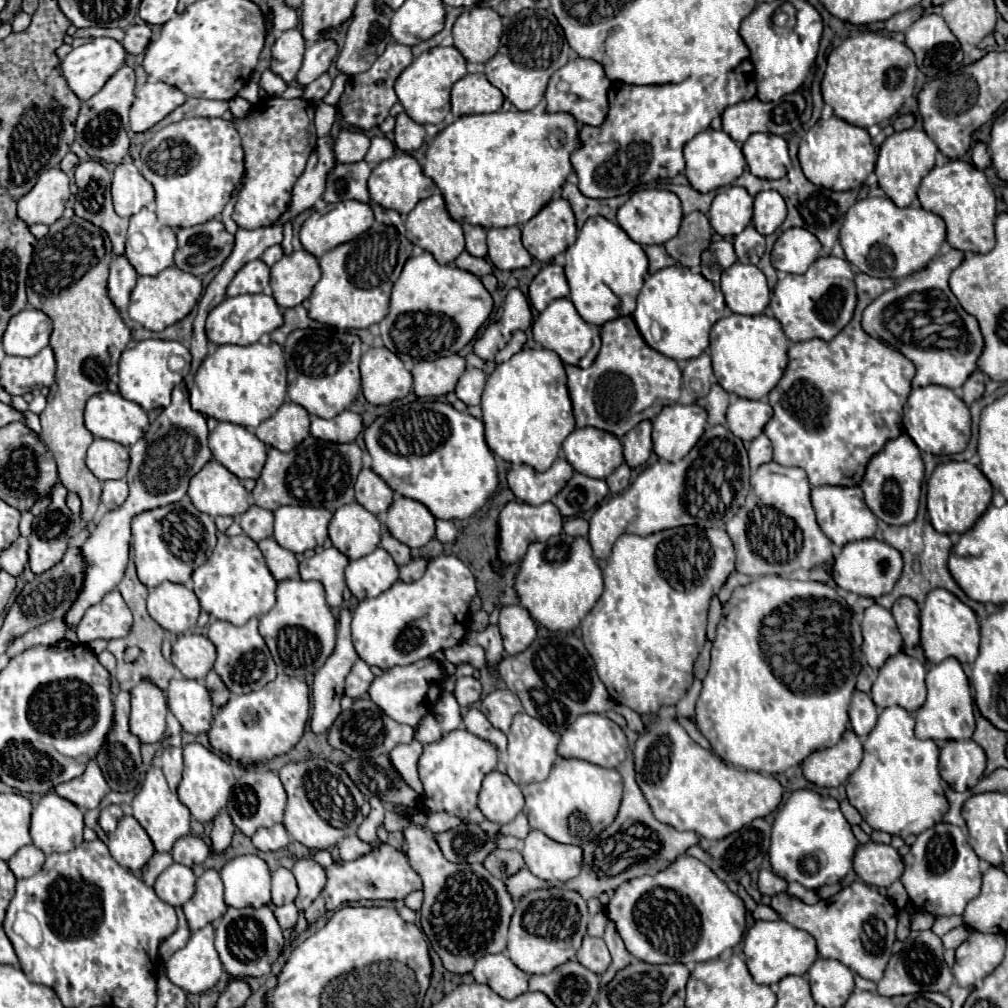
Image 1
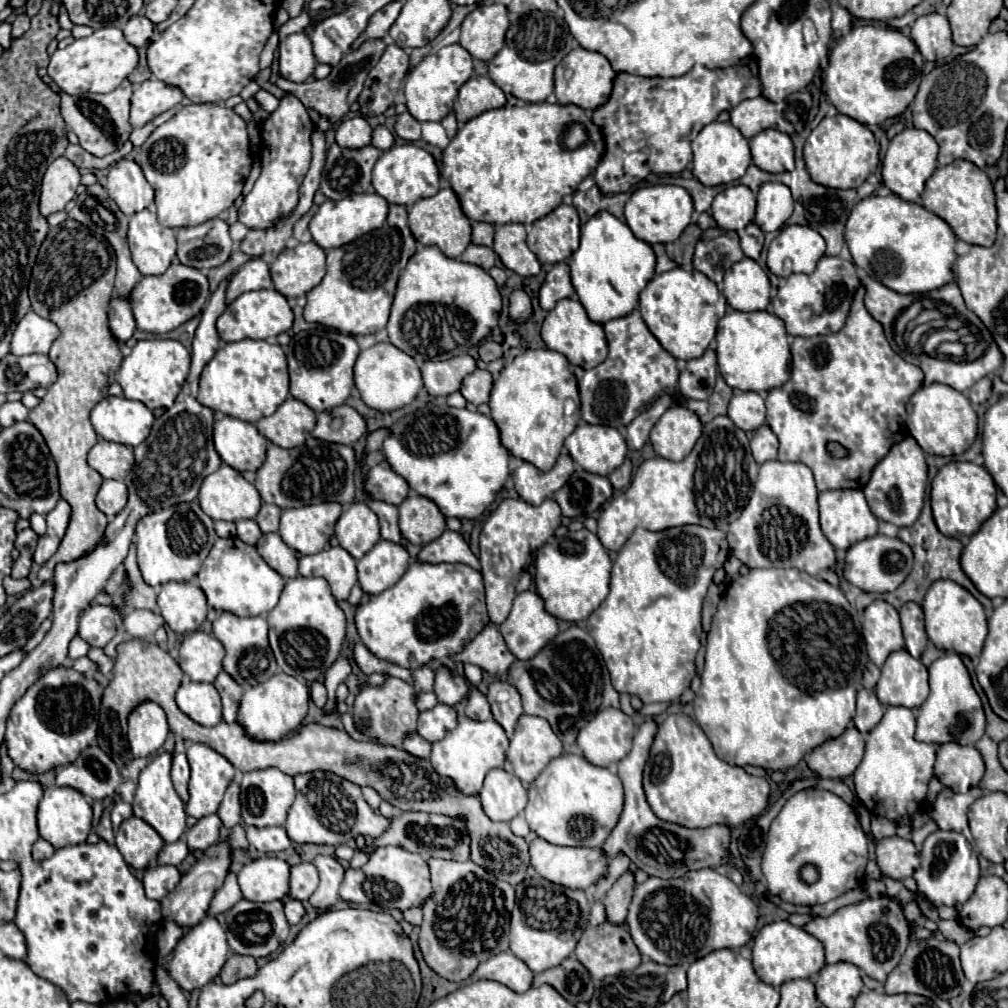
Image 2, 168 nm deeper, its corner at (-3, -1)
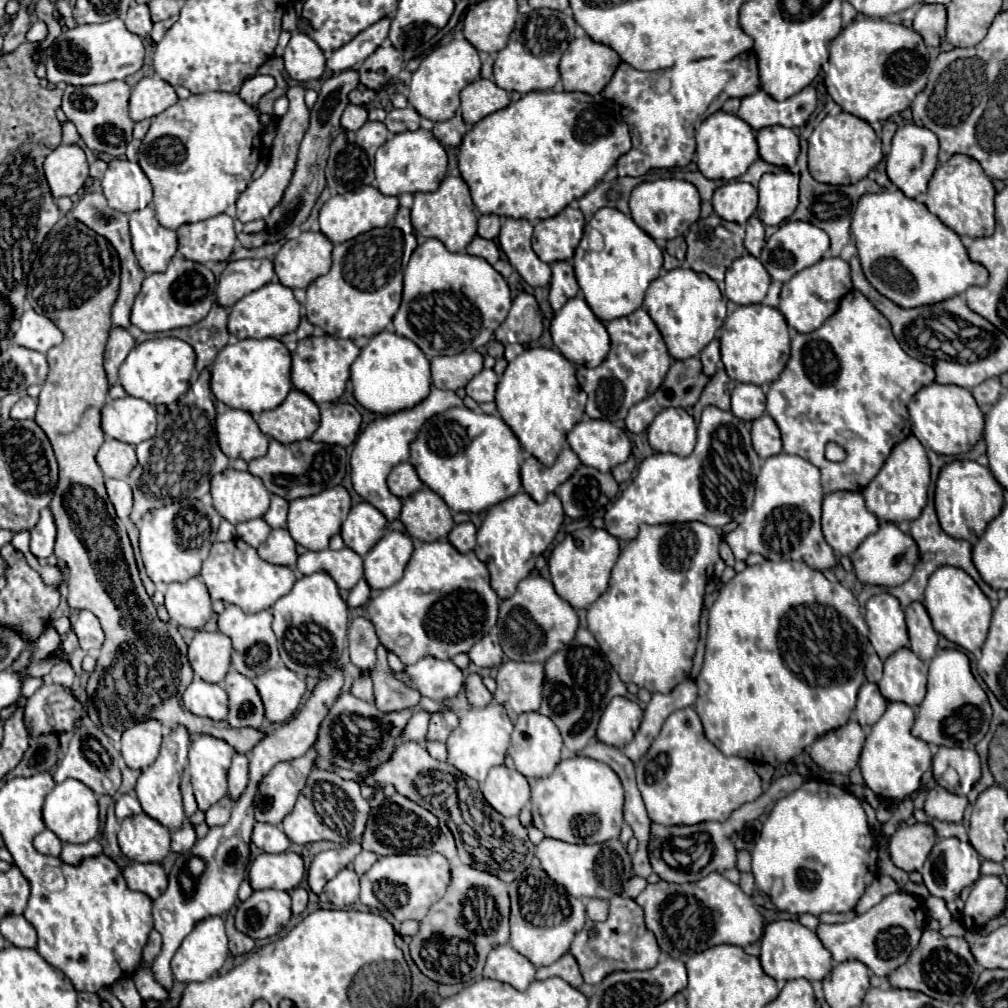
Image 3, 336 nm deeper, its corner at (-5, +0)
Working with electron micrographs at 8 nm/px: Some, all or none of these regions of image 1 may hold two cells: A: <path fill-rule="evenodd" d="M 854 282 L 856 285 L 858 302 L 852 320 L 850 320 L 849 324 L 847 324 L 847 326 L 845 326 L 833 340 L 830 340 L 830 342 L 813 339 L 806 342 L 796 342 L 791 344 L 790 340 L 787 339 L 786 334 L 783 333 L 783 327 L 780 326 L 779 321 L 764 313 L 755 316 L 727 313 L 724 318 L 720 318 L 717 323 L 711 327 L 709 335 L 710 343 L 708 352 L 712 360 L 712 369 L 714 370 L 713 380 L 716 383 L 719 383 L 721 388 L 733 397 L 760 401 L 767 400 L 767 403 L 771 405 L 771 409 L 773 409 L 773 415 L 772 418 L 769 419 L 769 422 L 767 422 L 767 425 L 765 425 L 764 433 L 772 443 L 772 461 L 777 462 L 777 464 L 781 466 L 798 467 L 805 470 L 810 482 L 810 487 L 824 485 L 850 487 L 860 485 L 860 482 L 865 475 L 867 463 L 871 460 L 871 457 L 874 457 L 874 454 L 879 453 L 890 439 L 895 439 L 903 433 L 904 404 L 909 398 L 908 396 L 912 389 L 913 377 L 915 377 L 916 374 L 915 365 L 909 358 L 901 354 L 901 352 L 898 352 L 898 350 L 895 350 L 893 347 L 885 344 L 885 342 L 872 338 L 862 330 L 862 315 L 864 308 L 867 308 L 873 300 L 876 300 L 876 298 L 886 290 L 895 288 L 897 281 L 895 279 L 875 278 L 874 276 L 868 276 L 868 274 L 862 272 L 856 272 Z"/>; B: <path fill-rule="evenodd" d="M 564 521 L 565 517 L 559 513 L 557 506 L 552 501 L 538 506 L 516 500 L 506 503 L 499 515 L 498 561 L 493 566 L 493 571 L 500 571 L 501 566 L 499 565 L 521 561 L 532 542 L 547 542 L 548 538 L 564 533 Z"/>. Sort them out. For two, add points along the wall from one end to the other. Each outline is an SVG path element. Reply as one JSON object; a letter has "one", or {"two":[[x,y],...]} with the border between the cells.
{"A":{"two":[[791,344],[787,349],[786,367],[779,381],[767,395],[767,399]]},"B":"one"}

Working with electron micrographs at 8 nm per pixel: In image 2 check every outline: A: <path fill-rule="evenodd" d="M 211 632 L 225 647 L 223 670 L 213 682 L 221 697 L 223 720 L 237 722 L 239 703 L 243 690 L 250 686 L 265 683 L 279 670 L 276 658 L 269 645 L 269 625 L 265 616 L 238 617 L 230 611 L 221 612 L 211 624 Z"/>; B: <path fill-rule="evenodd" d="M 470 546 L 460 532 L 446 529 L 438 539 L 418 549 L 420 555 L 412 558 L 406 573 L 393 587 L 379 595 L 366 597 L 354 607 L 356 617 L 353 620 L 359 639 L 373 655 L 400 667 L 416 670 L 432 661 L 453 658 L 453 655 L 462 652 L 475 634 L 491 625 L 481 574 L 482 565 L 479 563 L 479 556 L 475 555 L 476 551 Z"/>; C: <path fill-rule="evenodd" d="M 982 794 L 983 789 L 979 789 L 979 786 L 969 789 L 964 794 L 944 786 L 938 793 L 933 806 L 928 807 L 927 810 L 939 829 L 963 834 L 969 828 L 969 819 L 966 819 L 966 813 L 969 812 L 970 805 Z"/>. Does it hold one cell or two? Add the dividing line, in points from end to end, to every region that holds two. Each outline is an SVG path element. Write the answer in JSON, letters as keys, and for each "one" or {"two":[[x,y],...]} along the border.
{"A":{"two":[[223,670],[234,679],[244,688]]},"B":{"two":[[414,558],[434,563],[463,562],[469,564],[480,573]]},"C":"one"}

